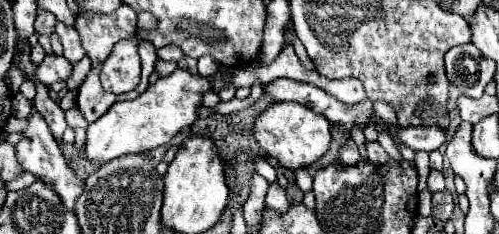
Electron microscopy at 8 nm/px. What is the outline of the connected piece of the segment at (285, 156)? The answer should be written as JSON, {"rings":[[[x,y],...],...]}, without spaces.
{"rings":[[[272,103],[264,111],[260,111],[254,117],[252,127],[256,143],[268,151],[268,155],[276,157],[278,163],[286,169],[298,169],[312,165],[316,159],[320,159],[330,145],[332,139],[332,127],[330,121],[324,115],[318,115],[310,111],[310,107],[302,107],[300,103]]]}

